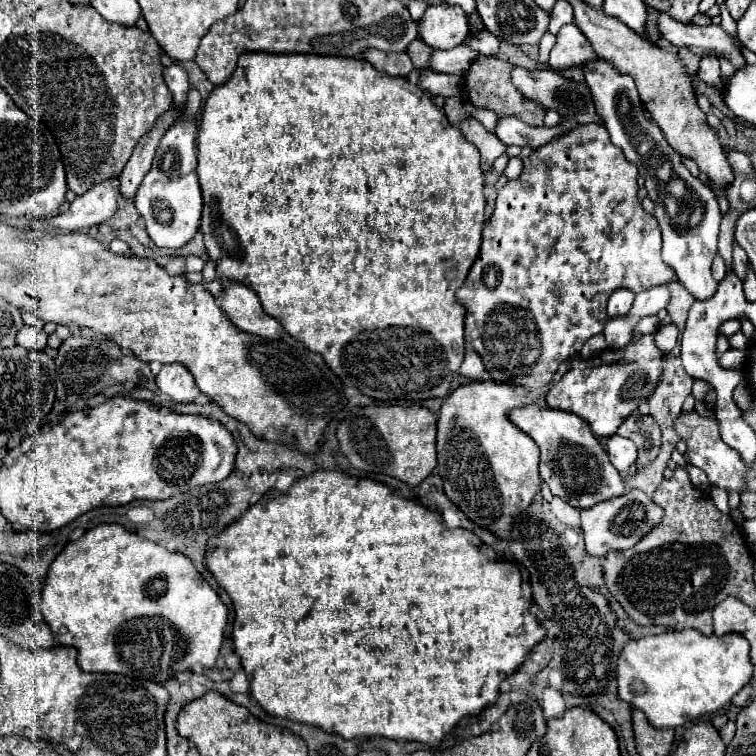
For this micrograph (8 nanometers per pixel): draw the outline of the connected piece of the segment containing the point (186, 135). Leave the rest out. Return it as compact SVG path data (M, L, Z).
M171 65L165 67L165 83L171 87L173 93L173 107L179 109L179 115L171 127L167 127L165 135L161 137L153 167L149 173L143 177L137 197L135 197L135 207L139 215L145 219L147 225L147 235L157 247L167 247L167 249L179 249L187 245L199 227L199 217L201 217L201 187L197 181L197 151L193 153L193 143L195 143L195 133L197 125L195 121L185 115L185 105L187 105L187 91L189 91L189 73L181 65Z

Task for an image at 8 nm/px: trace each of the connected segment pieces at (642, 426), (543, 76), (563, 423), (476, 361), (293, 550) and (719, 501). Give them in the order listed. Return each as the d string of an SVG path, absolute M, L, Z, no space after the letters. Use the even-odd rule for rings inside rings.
M631 415L623 421L617 429L617 435L631 439L637 445L639 457L637 467L645 467L659 455L661 449L661 429L659 425L647 415Z
M517 67L511 77L513 77L515 87L527 99L535 99L537 103L543 103L547 109L557 111L561 117L565 117L565 119L577 119L577 123L591 123L593 121L593 123L601 123L603 125L603 119L601 119L601 115L595 109L593 95L591 95L591 91L589 91L589 87L585 83L575 83L575 81L563 77L559 71L553 71L553 69L533 71L531 73L527 69Z
M535 403L527 407L517 407L507 413L509 421L527 433L541 449L539 471L543 481L551 487L555 497L561 497L577 509L589 509L595 503L619 497L625 493L625 483L619 471L611 465L609 455L589 431L587 423L573 413L563 413L549 407L539 407Z
M467 351L465 353L465 361L461 365L461 375L467 377L467 379L489 379L485 367L483 367L483 361L479 359L479 355L475 355L475 351Z
M341 471L311 473L295 481L287 493L263 495L235 523L209 539L205 563L219 587L225 589L233 601L233 647L241 659L241 667L249 683L253 683L251 695L257 699L257 703L271 715L309 723L347 739L359 735L381 735L393 741L439 745L463 715L479 715L485 707L497 701L499 683L513 675L529 651L545 637L545 629L535 615L523 613L531 611L533 599L527 573L523 573L517 563L499 559L491 547L479 541L475 533L445 527L437 511L431 511L413 499L397 497L389 487L377 481L357 481Z
M711 487L711 499L715 501L715 505L717 505L723 513L731 515L731 507L729 507L729 499L727 499L727 491L725 491L725 489L721 489L721 487Z

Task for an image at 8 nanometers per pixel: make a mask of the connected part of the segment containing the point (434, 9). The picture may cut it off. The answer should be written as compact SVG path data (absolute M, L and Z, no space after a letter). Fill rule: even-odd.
M429 5L419 19L419 39L433 49L453 49L469 35L467 15L461 7Z

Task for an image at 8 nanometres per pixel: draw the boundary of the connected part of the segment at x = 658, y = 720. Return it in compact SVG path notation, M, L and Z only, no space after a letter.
M695 629L667 631L633 639L617 661L617 695L641 709L657 729L681 727L697 717L717 713L751 681L749 643L741 635L703 635Z

